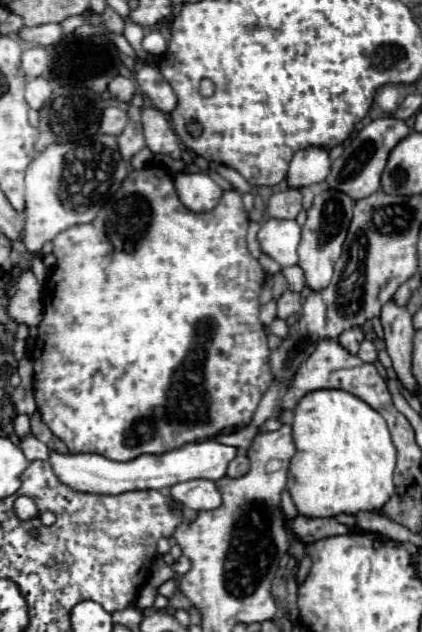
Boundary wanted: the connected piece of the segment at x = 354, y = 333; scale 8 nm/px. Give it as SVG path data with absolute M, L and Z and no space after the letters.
M349 328L349 332L343 332L339 336L339 342L351 352L351 354L357 354L359 350L359 344L365 340L365 334L361 328Z

